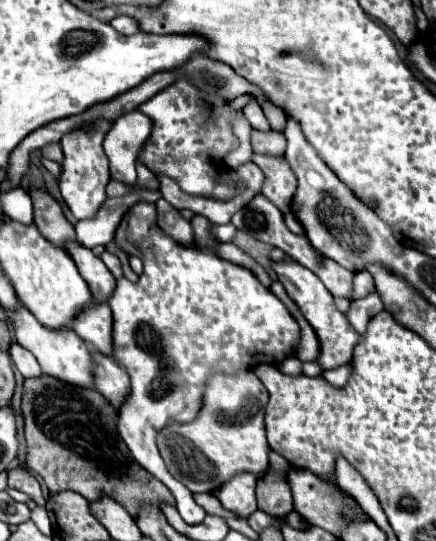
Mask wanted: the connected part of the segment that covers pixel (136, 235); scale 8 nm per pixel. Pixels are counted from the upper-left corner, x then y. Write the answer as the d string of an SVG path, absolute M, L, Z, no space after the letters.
M137 203L125 213L113 243L107 245L107 251L117 253L117 249L127 251L143 261L145 271L137 283L129 283L127 279L117 281L109 297L109 307L113 313L113 359L125 367L131 379L131 393L119 407L117 431L121 439L127 443L133 459L145 467L151 475L155 475L175 497L175 507L181 513L187 525L197 525L205 519L205 509L199 507L193 499L193 493L171 477L157 453L155 435L157 429L163 429L171 423L185 423L197 415L201 407L201 393L205 387L205 377L211 371L237 373L237 369L247 369L259 363L279 363L293 355L295 343L299 339L299 325L289 315L285 305L263 287L255 275L239 265L219 259L209 247L213 243L209 235L209 221L197 215L193 221L193 229L201 247L181 247L171 237L161 235L161 229L155 223L155 205L153 203Z

